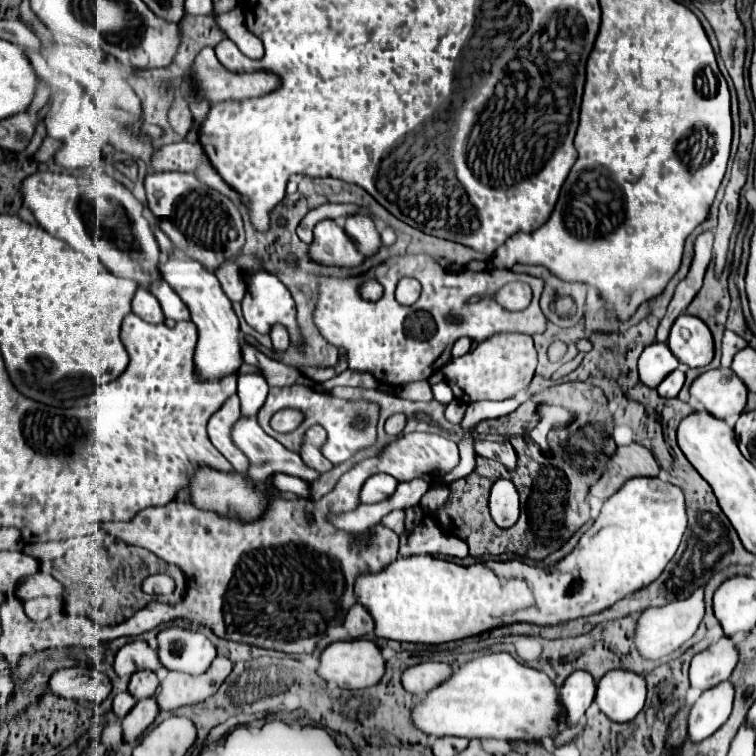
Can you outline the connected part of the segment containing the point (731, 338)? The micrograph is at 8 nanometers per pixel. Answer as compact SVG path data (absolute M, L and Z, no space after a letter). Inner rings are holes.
M726 331L726 333L724 333L724 339L722 339L722 367L728 369L728 367L732 365L734 355L736 355L740 349L744 349L744 347L748 347L748 343L746 343L740 335L736 335L736 333L732 333L732 331Z

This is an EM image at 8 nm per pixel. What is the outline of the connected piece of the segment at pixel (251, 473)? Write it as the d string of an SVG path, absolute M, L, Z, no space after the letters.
M256 415L254 417L240 417L234 427L232 427L232 441L234 445L248 457L250 461L250 467L248 471L244 473L252 483L264 483L272 473L286 473L286 475L294 475L294 477L300 477L304 481L314 481L320 477L320 473L316 473L314 469L308 469L304 465L304 461L300 459L298 453L292 453L288 449L284 449L276 439L272 439L270 435L264 433L264 429L258 425L258 419Z

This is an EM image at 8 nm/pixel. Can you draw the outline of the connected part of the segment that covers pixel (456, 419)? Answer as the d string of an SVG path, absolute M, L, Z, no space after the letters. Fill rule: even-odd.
M452 401L446 405L446 419L450 423L460 423L464 419L464 413L466 413L466 403L460 403L460 401Z

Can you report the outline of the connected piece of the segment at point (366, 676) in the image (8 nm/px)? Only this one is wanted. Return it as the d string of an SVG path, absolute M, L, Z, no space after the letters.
M366 639L338 641L328 645L320 657L320 669L318 669L322 679L342 689L366 689L370 685L376 685L382 679L384 671L386 671L386 659L382 657L380 647L374 641Z

